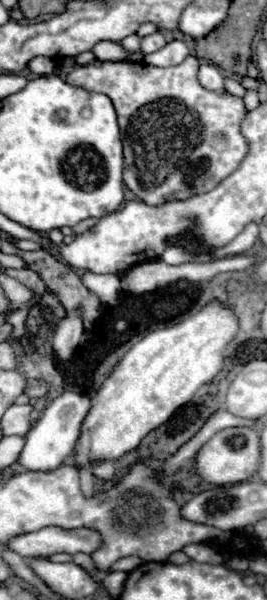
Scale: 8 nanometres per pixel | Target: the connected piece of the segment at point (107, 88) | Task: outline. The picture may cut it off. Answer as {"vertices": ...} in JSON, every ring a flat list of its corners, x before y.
{"vertices":[[187,56,183,64,169,68,155,68,145,62,127,62,127,60,121,62,95,60,67,74,67,82,71,86,85,88,89,92,99,92,111,98,123,138,123,156,125,156,123,182,137,198,141,198,149,206,161,206,171,200,189,200,193,196,213,190,225,176,229,176,239,166,239,162,247,152,245,138,241,136,239,130,247,114,243,100,231,96,229,92,217,96,217,92,201,88,197,72,199,60,195,56]]}

